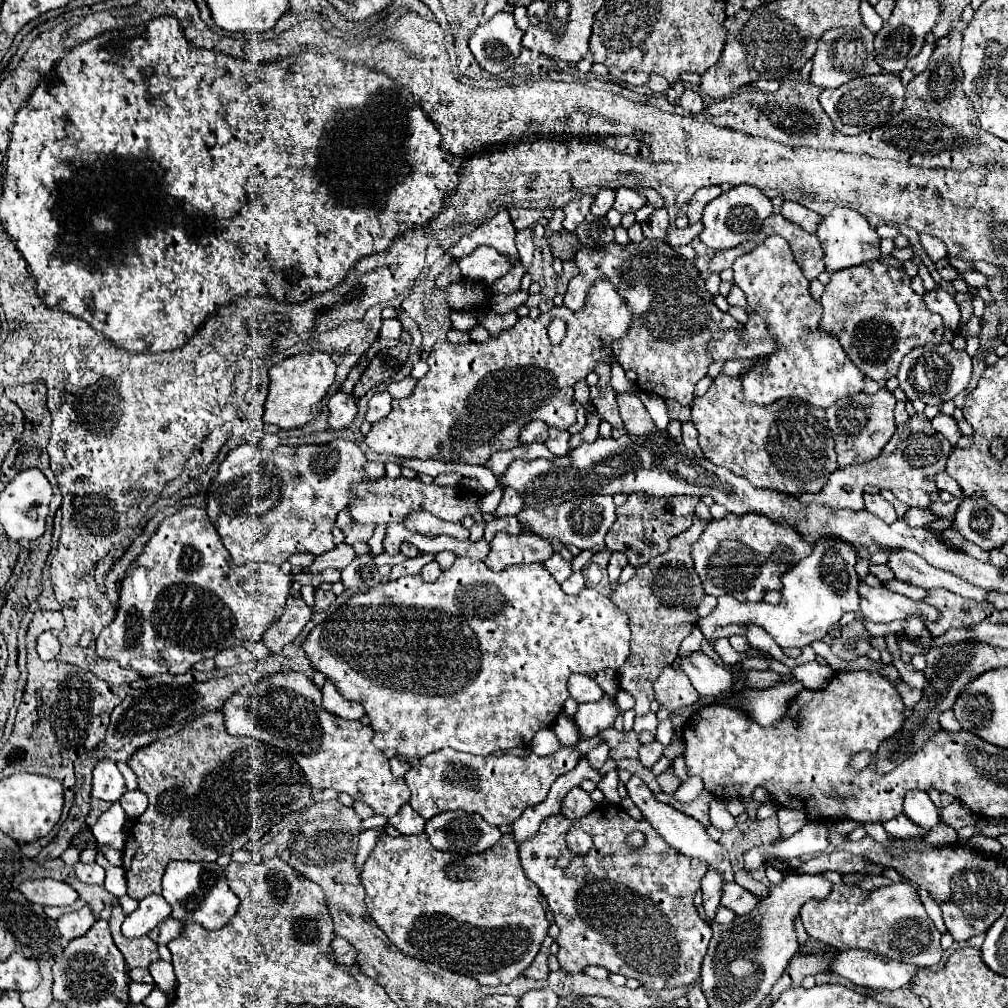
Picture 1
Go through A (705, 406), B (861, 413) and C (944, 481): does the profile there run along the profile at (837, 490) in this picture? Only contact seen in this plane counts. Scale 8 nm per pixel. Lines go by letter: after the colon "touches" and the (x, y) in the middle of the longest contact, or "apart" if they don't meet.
A: touches (821, 488)
B: touches (873, 458)
C: touches (935, 479)

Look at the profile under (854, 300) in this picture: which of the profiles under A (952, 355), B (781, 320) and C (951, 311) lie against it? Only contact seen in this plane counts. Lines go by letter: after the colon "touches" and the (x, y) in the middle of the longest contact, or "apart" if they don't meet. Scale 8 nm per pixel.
A: touches (912, 349)
B: touches (839, 341)
C: touches (933, 312)

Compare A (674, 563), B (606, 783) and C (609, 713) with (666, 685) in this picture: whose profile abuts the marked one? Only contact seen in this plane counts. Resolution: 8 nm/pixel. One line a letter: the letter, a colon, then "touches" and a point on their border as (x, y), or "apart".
A: touches (656, 678)
B: apart
C: apart

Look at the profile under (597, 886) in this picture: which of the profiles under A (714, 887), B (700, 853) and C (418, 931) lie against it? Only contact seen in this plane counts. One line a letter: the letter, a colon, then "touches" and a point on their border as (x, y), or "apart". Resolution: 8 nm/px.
A: touches (702, 878)
B: touches (673, 846)
C: touches (526, 873)

